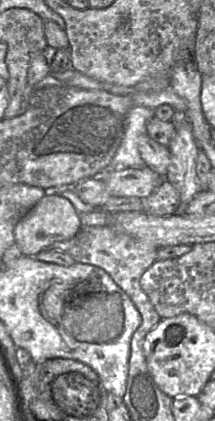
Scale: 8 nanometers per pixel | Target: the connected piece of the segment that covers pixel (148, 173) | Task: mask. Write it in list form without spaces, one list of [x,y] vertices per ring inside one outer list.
[[[148,166],[108,170],[102,174],[94,178],[102,179],[112,196],[141,199],[149,196],[165,179]]]

